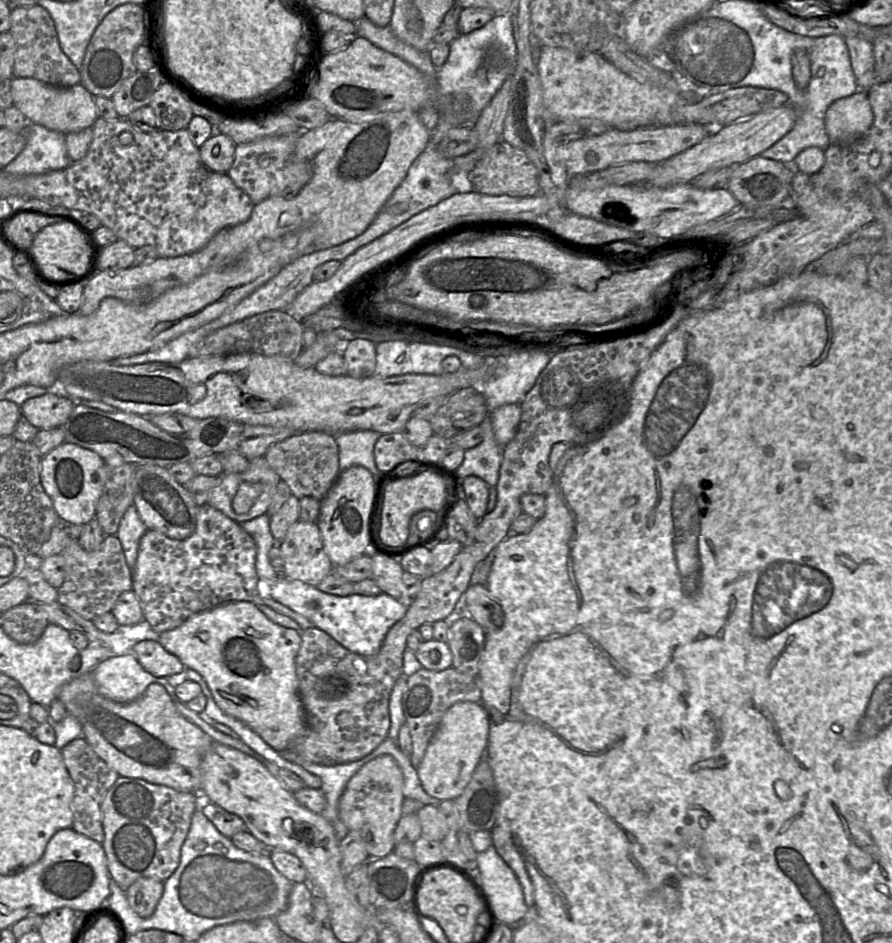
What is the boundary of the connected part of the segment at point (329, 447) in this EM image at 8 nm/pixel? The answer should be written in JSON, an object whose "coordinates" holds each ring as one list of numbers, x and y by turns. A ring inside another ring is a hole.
{"coordinates":[[324,431,296,433,272,445,264,455,270,467,289,486,292,495,322,500,336,482,339,474,339,448,336,436]]}

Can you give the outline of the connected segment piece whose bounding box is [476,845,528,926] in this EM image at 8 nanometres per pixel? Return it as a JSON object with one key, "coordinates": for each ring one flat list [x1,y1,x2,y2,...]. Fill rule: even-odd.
{"coordinates":[[491,845,486,851,477,853,478,880,489,897,492,909,499,923,510,926,525,918,528,906,525,903,523,889,513,870]]}

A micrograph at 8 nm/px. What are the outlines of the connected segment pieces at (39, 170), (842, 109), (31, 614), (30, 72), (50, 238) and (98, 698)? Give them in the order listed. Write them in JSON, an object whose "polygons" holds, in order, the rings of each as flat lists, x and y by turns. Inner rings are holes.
{"polygons":[[[27,122,26,145,3,170,10,174,43,174,68,167,72,161,66,147,66,135,40,124]],[[858,90,835,100,825,114,825,130,830,144,849,146,855,143,869,131,873,120,866,91]],[[27,600,2,613,1,627,20,644,32,644,39,640,49,621,37,602]],[[36,4,19,6,10,12,10,32,16,42,13,76,34,78,56,87,70,87,81,82,80,71,61,50,58,34,49,12]],[[58,220,41,229,31,247,25,247,40,270,53,279,64,279,83,273,89,264,91,250,84,236,77,228,63,220]],[[89,672,63,685,59,691,57,698,64,704,68,714,74,716,77,719,77,721,81,724,83,738,92,747,94,752,108,765,108,767,117,772,119,776,129,778,140,778,152,784,164,785,181,792,194,793,196,794,196,796,204,796,202,793,200,793,202,780,201,763,204,755,210,749,214,741,197,725,193,724,179,713,179,711,175,707,173,700,166,692,164,686,162,686,161,684,152,683,147,687,143,695,137,698,136,700,128,703,119,703,112,701,104,697,102,694,100,694,95,683,95,680,93,678,93,674,92,672]]]}

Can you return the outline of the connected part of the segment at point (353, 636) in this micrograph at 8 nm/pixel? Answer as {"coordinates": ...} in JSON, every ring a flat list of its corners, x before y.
{"coordinates":[[263,514,240,525,256,543,256,571,260,580,270,584,271,598,306,617,315,627,328,633,346,649,364,656,375,655,389,629,405,616,408,603,385,593,373,596,351,594,342,597,322,592,315,586,287,576,278,577,269,560,269,551,276,544,270,530,270,516]]}

